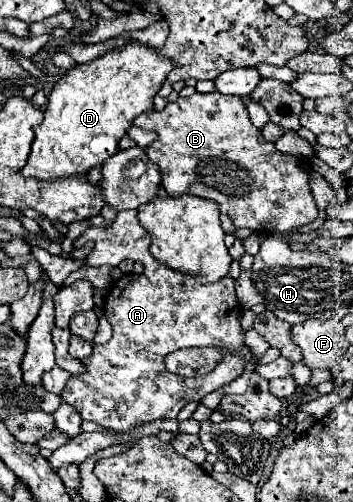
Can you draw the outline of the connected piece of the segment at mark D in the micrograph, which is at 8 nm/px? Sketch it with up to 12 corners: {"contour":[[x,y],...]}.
{"contour":[[129,41],[55,83],[21,173],[85,175],[173,61]]}

